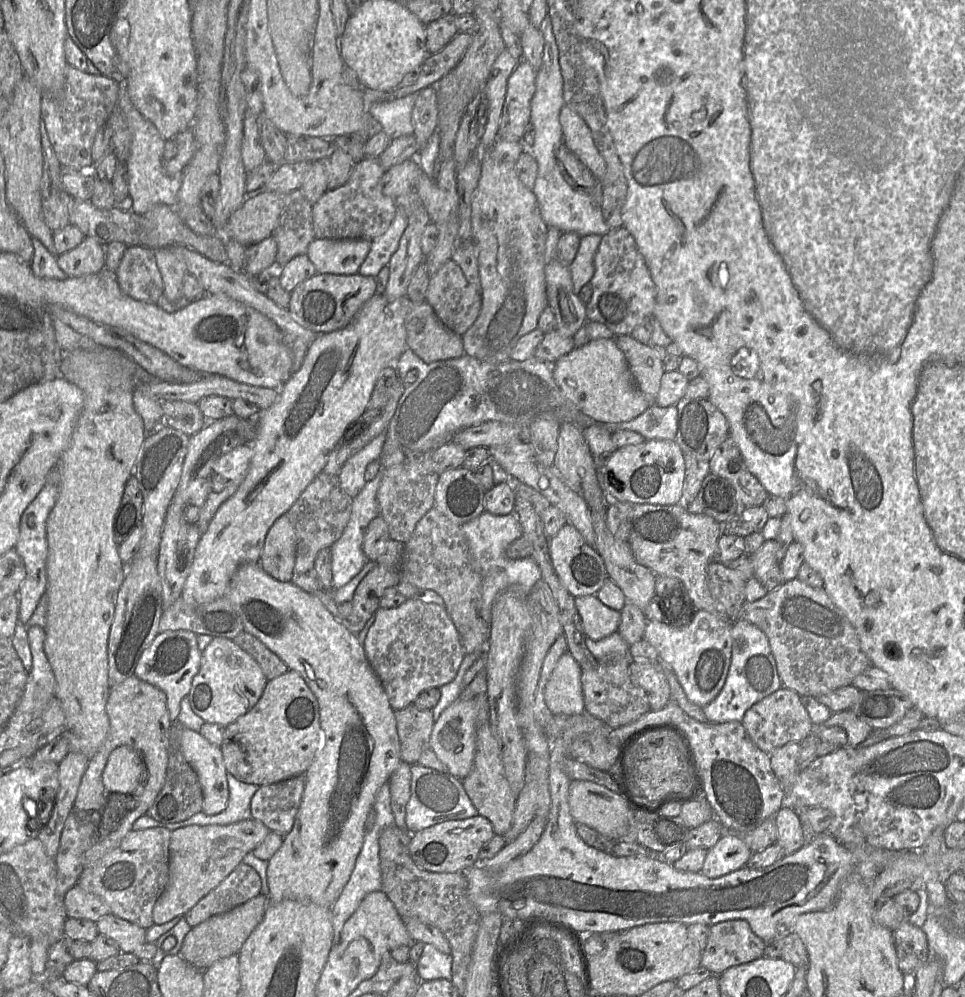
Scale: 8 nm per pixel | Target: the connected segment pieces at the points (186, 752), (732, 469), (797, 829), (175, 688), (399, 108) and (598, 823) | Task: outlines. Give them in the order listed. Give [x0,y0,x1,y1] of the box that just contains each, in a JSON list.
[[181,728,229,815],[708,436,768,508],[774,805,805,855],[134,630,201,722],[368,92,418,140],[568,780,631,841]]

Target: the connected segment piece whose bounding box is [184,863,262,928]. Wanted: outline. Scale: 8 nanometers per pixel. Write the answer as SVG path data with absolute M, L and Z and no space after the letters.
M240 863L215 889L204 896L184 918L193 928L205 920L223 914L261 894L258 872Z

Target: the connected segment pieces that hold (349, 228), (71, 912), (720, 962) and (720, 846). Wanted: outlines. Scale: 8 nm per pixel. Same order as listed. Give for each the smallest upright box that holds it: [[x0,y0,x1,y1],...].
[[312,157,399,239],[64,884,110,922],[701,919,765,975],[700,831,752,878]]

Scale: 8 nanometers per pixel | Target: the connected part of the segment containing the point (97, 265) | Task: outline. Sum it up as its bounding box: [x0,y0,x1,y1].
[56,237,105,277]

